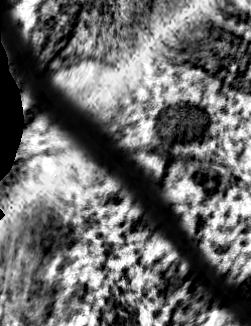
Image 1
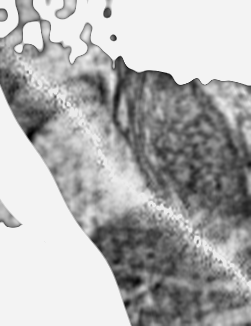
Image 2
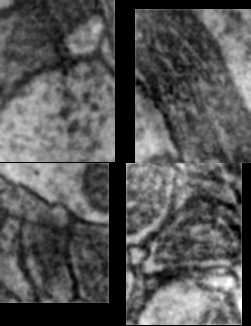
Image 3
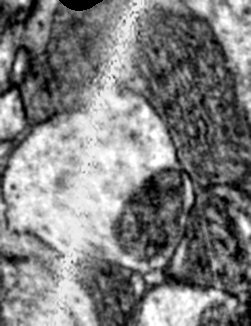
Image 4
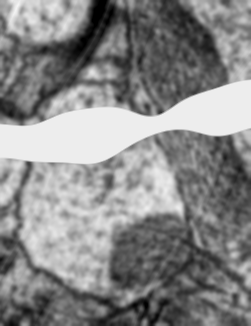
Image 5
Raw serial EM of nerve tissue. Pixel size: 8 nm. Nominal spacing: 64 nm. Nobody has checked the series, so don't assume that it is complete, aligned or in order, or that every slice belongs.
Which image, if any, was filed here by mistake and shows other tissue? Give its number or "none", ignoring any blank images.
1

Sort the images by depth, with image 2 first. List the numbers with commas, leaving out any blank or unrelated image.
2, 5, 3, 4

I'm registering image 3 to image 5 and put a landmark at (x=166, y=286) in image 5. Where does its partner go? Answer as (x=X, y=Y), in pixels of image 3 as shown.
(x=152, y=229)

